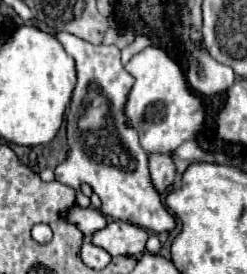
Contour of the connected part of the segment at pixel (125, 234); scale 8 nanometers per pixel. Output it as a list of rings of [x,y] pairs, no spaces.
[[[110,222],[92,238],[92,242],[104,248],[110,256],[142,256],[146,240],[148,232],[130,222]]]

